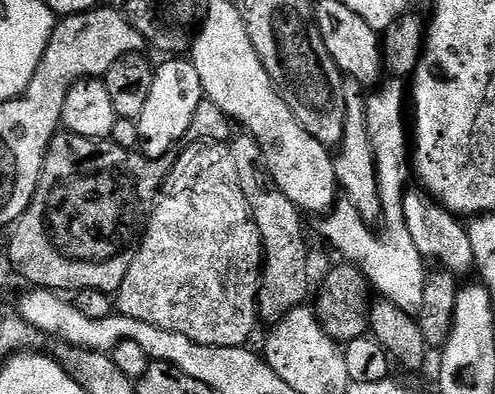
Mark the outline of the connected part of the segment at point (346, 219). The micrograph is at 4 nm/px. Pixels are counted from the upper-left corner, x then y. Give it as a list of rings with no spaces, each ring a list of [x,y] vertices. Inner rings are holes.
[[[346,199],[337,200],[331,212],[321,221],[324,221],[320,225],[321,235],[344,256],[341,258],[347,264],[357,265],[364,272],[364,277],[368,280],[369,286],[375,292],[377,289],[380,292],[379,296],[383,300],[389,301],[394,307],[411,315],[420,312],[420,308],[422,307],[422,287],[426,287],[429,270],[427,268],[424,269],[426,259],[418,251],[418,247],[414,247],[414,239],[404,237],[399,243],[380,243],[377,234],[371,231],[373,228],[358,215],[358,211],[354,211],[354,207]]]

